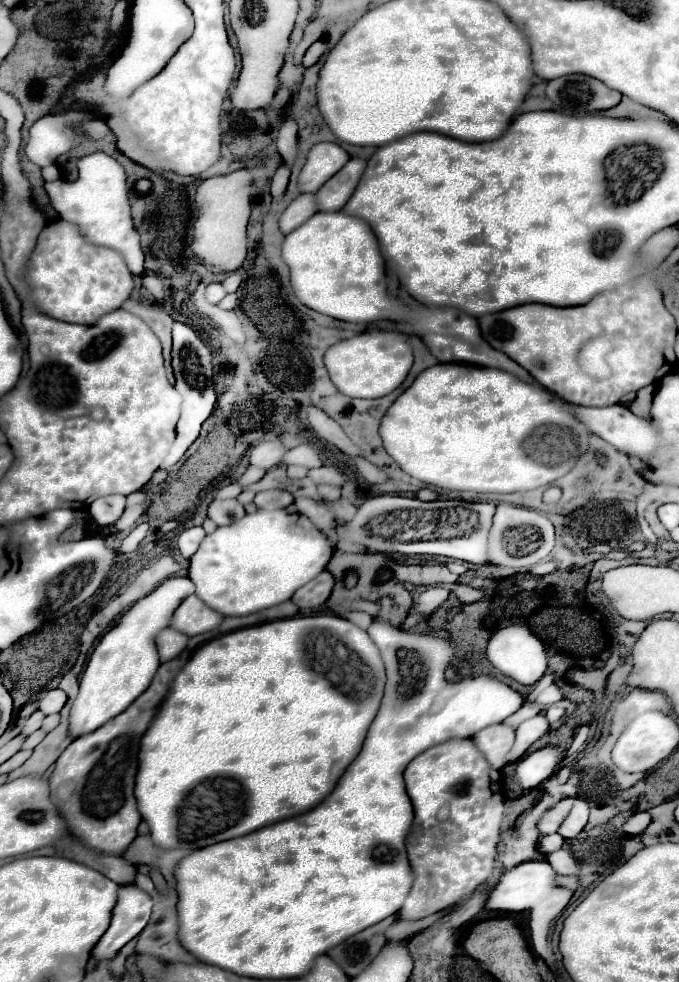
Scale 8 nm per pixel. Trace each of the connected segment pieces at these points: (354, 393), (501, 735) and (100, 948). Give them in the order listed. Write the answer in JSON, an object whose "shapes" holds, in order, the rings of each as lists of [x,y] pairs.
{"shapes":[[[[365,332],[333,344],[325,352],[325,366],[333,384],[351,398],[381,398],[399,388],[411,370],[413,350],[399,332]]],[[[493,724],[477,732],[475,736],[471,736],[471,740],[485,756],[489,766],[495,770],[501,770],[507,764],[505,756],[515,742],[515,730],[507,724]]],[[[121,886],[119,900],[113,908],[113,920],[109,930],[101,936],[93,954],[97,960],[113,958],[131,938],[135,938],[149,922],[153,900],[137,886]]]]}

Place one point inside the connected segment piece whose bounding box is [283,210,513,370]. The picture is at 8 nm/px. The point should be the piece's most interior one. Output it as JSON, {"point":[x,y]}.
{"point":[337,269]}

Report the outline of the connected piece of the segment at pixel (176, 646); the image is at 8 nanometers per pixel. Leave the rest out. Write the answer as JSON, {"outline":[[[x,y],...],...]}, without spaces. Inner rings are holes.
{"outline":[[[165,628],[163,632],[159,632],[157,650],[159,650],[161,662],[177,658],[187,648],[187,642],[189,642],[189,636],[185,636],[183,632],[177,632],[175,628]]]}

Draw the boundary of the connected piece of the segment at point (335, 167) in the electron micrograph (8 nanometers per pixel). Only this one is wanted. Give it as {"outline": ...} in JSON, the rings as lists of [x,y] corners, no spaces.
{"outline":[[[331,142],[315,144],[309,150],[307,162],[299,174],[299,188],[301,192],[317,192],[331,176],[335,176],[349,160],[349,154]]]}

